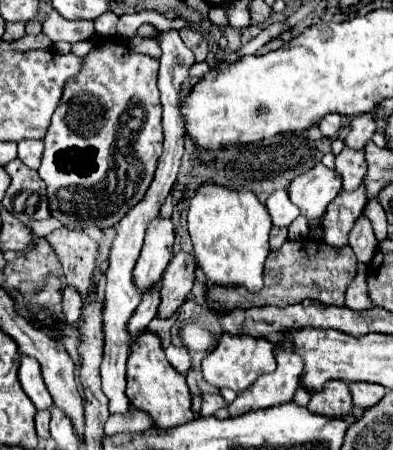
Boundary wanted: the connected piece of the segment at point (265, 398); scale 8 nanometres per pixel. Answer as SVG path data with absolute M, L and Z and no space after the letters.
M284 341L276 349L276 363L278 367L274 373L258 377L250 389L236 397L236 401L228 407L232 417L244 415L254 409L266 409L278 403L292 401L296 389L300 387L304 361L294 351L294 345L290 341Z

